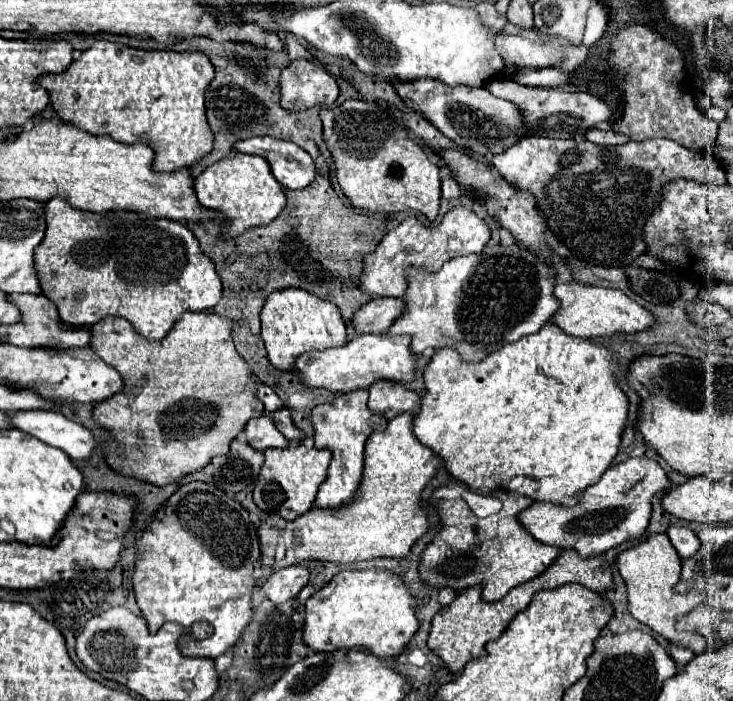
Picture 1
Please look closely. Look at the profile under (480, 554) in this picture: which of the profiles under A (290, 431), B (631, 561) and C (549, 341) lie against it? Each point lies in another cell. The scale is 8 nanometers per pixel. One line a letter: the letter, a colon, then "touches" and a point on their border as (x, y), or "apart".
A: apart
B: apart
C: touches (513, 491)

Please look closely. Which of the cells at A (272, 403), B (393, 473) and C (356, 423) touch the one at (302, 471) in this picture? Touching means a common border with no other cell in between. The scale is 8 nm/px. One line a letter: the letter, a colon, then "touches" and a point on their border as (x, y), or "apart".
A: apart
B: touches (286, 519)
C: touches (326, 473)

